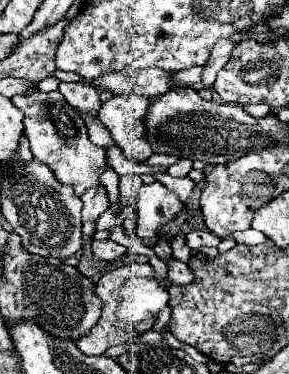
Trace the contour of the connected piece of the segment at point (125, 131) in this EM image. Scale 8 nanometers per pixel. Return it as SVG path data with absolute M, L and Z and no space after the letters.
M115 94L111 100L101 104L99 120L109 128L113 140L123 148L125 156L141 164L147 160L153 150L145 140L143 118L147 114L149 98L133 94Z

